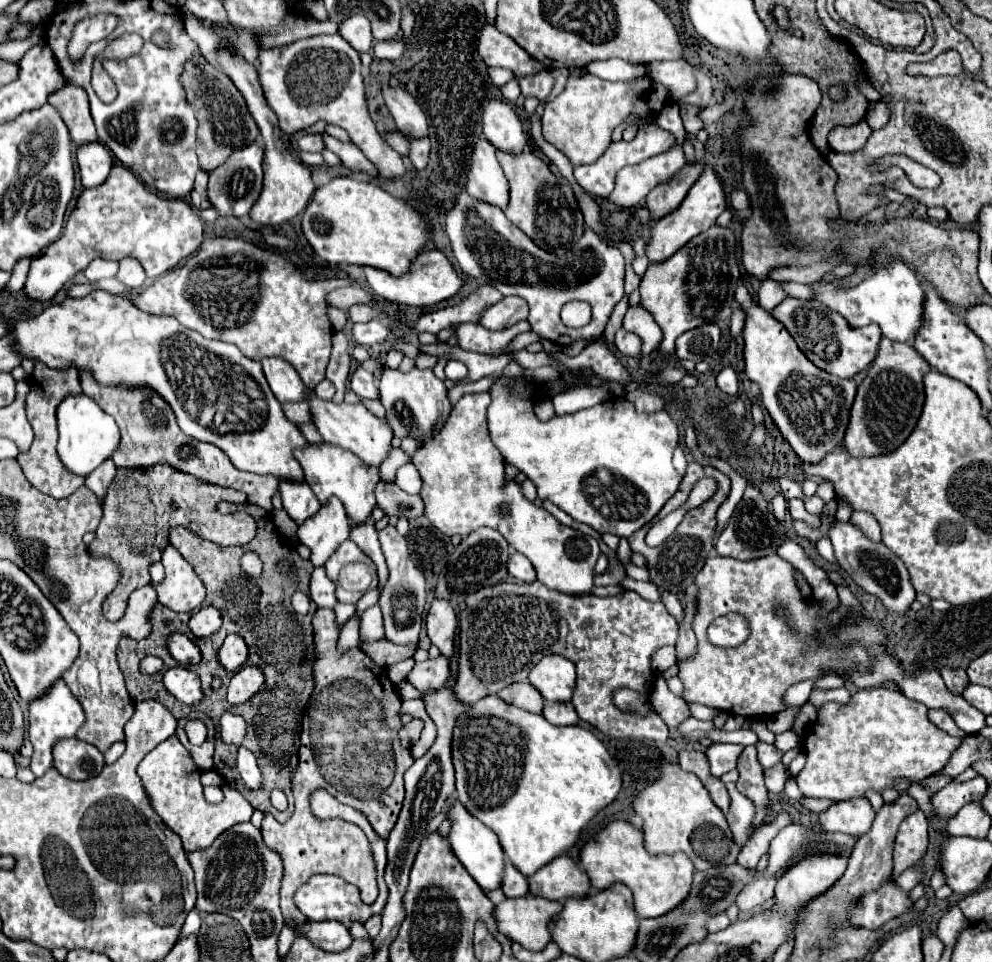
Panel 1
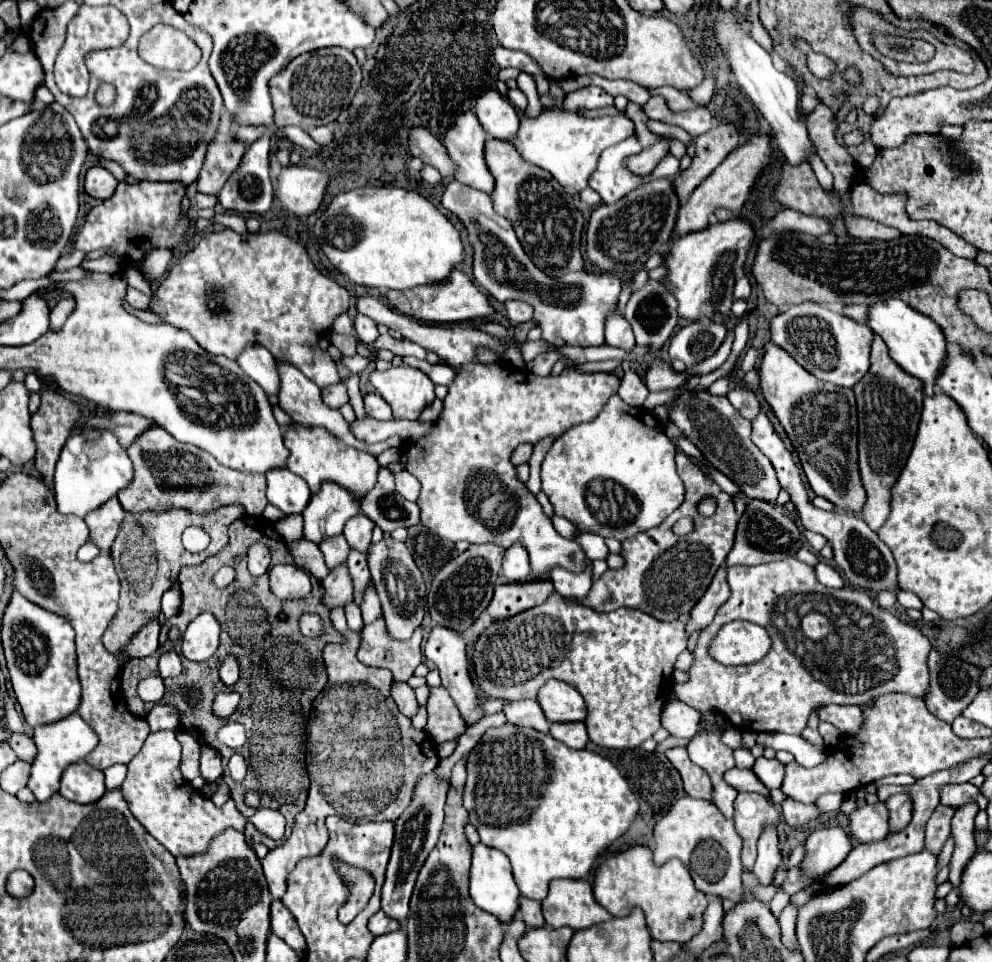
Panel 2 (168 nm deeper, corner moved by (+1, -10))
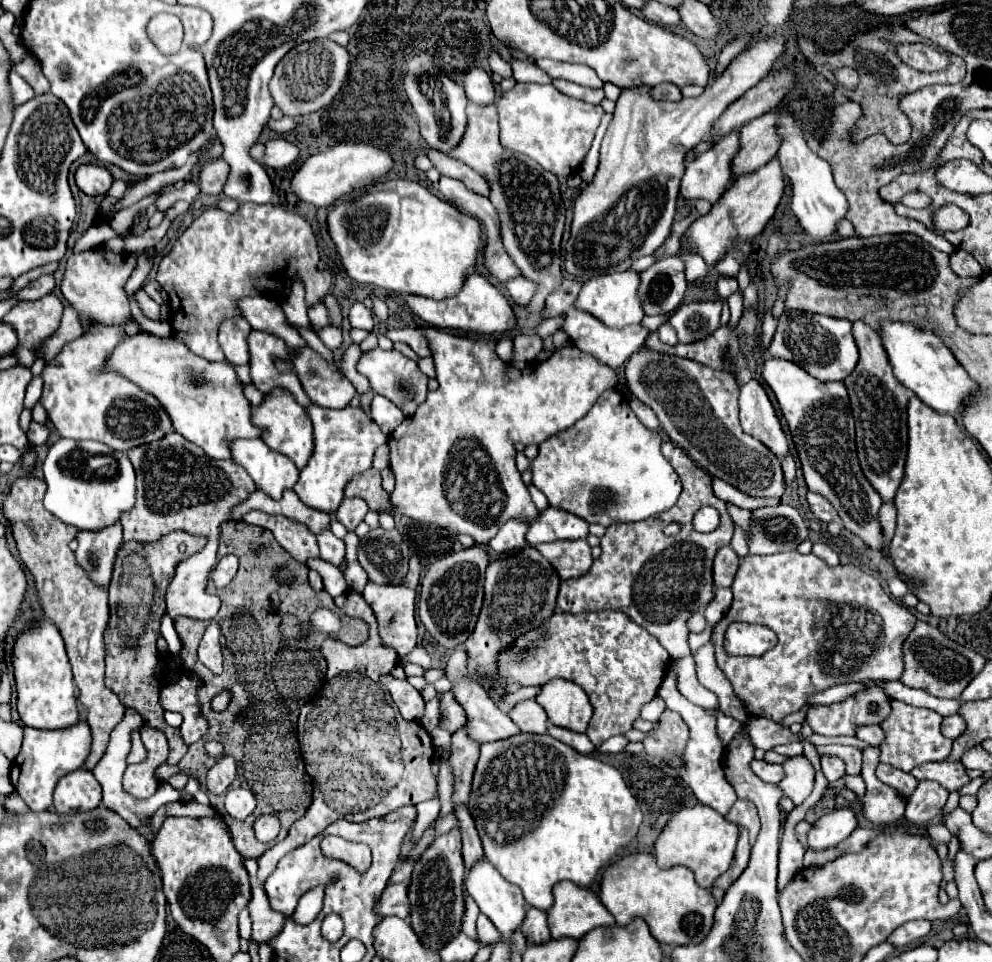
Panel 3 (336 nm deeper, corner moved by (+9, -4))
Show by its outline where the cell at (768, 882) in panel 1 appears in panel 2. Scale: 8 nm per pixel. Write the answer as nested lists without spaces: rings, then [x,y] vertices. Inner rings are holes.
[[[766,828],[762,838],[758,840],[758,858],[756,858],[752,872],[756,874],[756,878],[762,886],[770,886],[774,882],[774,874],[780,864],[782,864],[782,856],[780,856],[780,848],[778,848],[776,830]]]

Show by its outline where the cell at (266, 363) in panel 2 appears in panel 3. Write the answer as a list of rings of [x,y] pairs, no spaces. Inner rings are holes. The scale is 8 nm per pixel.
[[[236,316],[234,320],[222,320],[218,326],[218,342],[226,354],[226,360],[232,364],[248,364],[248,348],[246,336],[250,332],[250,324]]]

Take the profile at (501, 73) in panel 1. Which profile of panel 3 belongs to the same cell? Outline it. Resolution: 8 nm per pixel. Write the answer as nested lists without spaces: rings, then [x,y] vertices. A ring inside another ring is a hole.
[[[511,58],[508,62],[512,67],[513,77],[517,82],[549,84],[553,81],[550,76],[545,76],[544,71],[537,65],[529,63],[528,61]]]

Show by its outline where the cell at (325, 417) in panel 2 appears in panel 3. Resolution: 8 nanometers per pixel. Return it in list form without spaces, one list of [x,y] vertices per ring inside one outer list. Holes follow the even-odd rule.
[[[252,330],[246,340],[248,340],[248,348],[250,348],[250,378],[252,378],[252,384],[262,394],[272,392],[276,386],[282,386],[298,400],[298,404],[308,406],[310,400],[308,400],[306,392],[302,390],[298,376],[294,372],[280,374],[274,368],[276,356],[278,358],[288,356],[286,344],[278,336],[272,336],[268,332],[258,332],[258,330]]]

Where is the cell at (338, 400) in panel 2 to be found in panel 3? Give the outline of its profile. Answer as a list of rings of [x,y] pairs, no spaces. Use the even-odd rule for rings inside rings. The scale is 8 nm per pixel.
[[[310,346],[298,348],[294,350],[294,356],[290,356],[290,360],[278,360],[278,370],[280,372],[296,372],[300,378],[300,384],[306,392],[306,396],[312,400],[312,404],[322,406],[322,408],[346,408],[350,404],[350,400],[356,396],[356,388],[354,384],[350,384],[350,380],[346,380],[346,376],[338,370],[338,366],[334,362],[326,362],[318,352],[314,352]]]

